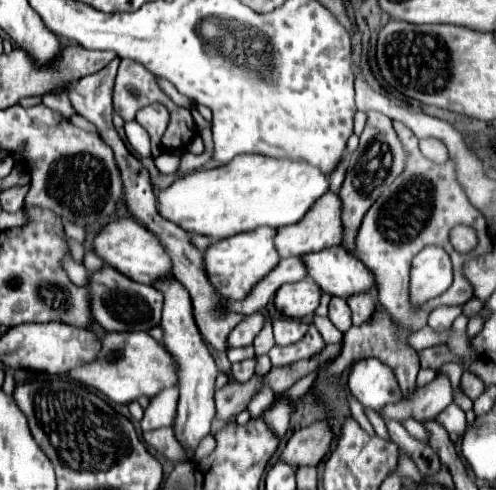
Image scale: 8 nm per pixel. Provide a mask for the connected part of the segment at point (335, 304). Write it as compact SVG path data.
M332 298L332 300L330 300L328 318L330 318L330 322L332 322L340 332L346 332L346 330L352 326L350 308L348 308L348 304L346 304L344 298Z

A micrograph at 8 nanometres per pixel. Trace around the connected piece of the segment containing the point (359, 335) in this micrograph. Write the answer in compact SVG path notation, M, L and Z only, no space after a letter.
M376 306L376 314L372 316L372 322L364 322L364 326L352 326L344 334L344 350L342 350L342 354L318 374L318 380L328 380L330 376L338 376L348 364L352 364L358 358L376 356L394 370L394 374L396 374L396 378L400 382L402 394L408 396L408 394L412 394L416 390L416 374L420 370L418 352L408 346L408 336L410 334L412 334L412 330L404 330L402 326L392 326L392 318L388 318L388 314L384 314L384 308Z

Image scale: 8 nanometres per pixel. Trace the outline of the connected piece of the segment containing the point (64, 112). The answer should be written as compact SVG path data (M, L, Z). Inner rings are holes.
M48 94L42 98L42 104L48 106L50 110L58 112L64 118L70 118L76 114L76 110L72 108L72 104L68 102L68 94Z

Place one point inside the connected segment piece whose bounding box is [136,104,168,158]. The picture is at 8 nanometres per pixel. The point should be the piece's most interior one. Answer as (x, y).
(154, 118)

